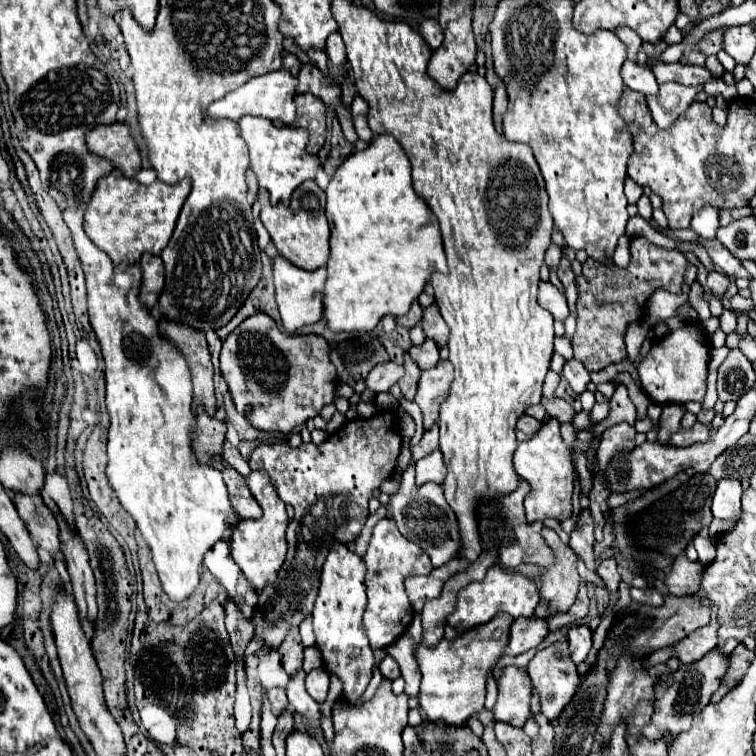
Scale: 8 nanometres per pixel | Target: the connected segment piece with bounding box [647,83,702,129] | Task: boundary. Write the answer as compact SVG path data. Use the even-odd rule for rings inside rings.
M663 83L659 85L659 93L647 97L647 105L653 113L657 127L667 129L695 99L695 95L702 90L698 87L677 85L677 83Z

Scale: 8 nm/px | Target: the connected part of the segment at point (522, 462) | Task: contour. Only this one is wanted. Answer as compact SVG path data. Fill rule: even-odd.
M549 419L533 439L529 439L527 443L519 443L513 455L513 467L517 475L531 485L531 491L525 497L525 513L527 513L529 523L545 521L549 517L559 519L559 521L565 521L567 517L571 517L575 465L571 459L571 447L559 435L557 419Z

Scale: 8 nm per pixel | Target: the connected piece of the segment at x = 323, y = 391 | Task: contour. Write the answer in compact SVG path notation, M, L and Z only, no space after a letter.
M265 313L251 315L223 341L221 375L229 385L237 411L247 417L253 427L279 433L289 433L307 419L317 417L325 405L333 403L337 385L337 371L329 361L329 343L321 335L285 335Z

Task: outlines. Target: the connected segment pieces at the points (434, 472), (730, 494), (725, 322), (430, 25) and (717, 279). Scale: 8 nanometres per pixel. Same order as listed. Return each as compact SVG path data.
M435 449L433 453L429 453L427 457L419 459L417 461L417 483L441 483L445 479L445 473L447 473L447 467L443 463L443 457L441 457L441 451Z
M721 479L713 495L713 515L717 519L739 519L741 483L733 479Z
M723 311L723 315L721 315L721 319L719 319L719 327L729 335L729 333L733 333L735 331L735 323L737 323L737 317L731 313L731 311Z
M437 19L423 21L421 27L419 27L419 33L431 45L431 49L437 49L441 45L441 41L443 41L443 31L441 31L441 25L437 23Z
M709 271L707 275L707 283L705 283L707 289L723 295L729 287L729 275L723 275L723 273L717 273L717 271Z

